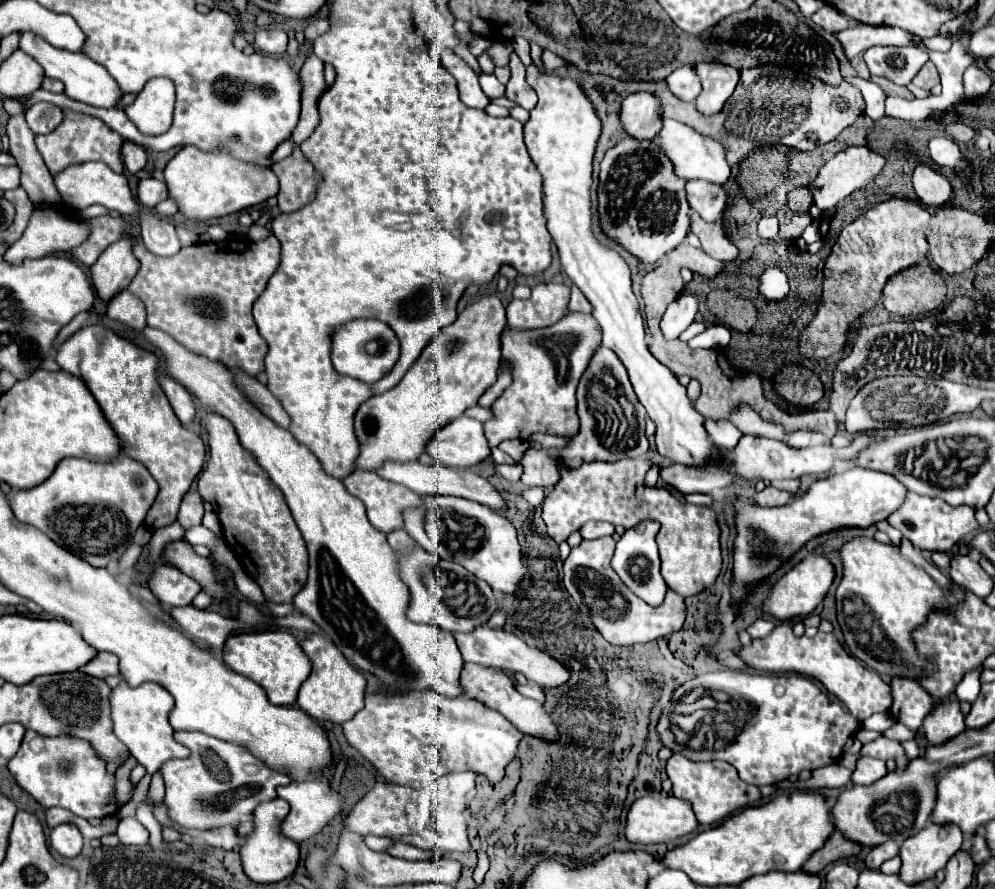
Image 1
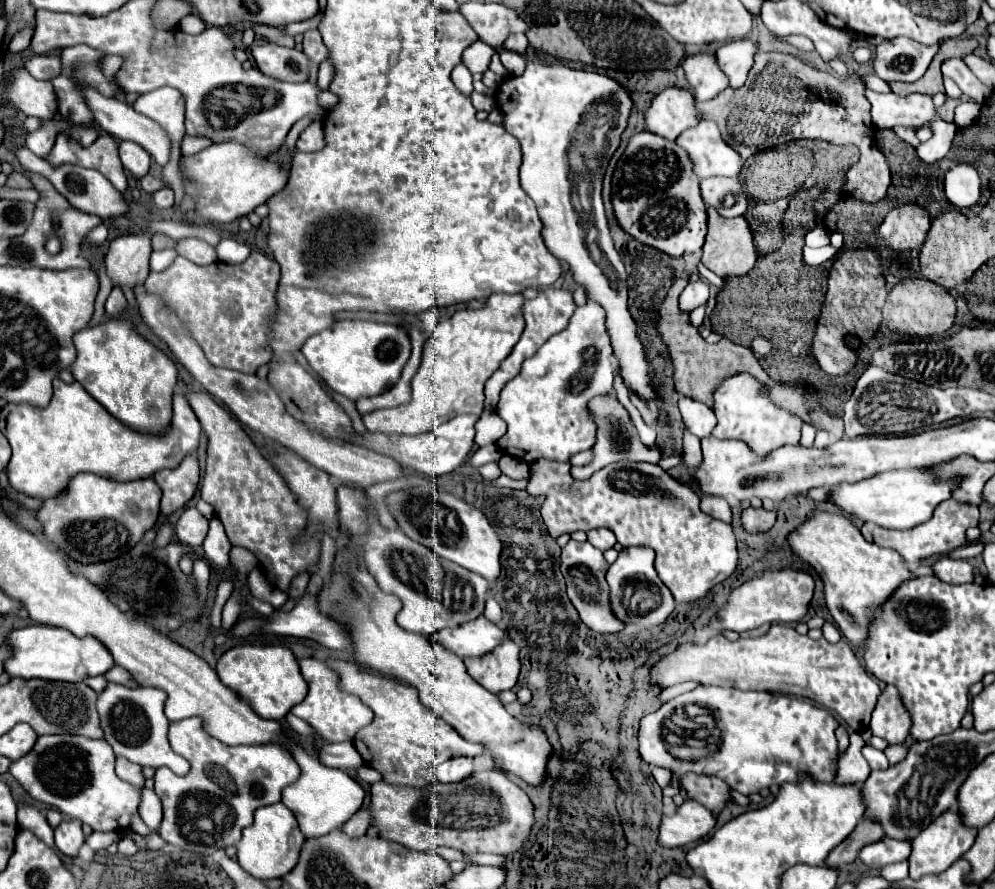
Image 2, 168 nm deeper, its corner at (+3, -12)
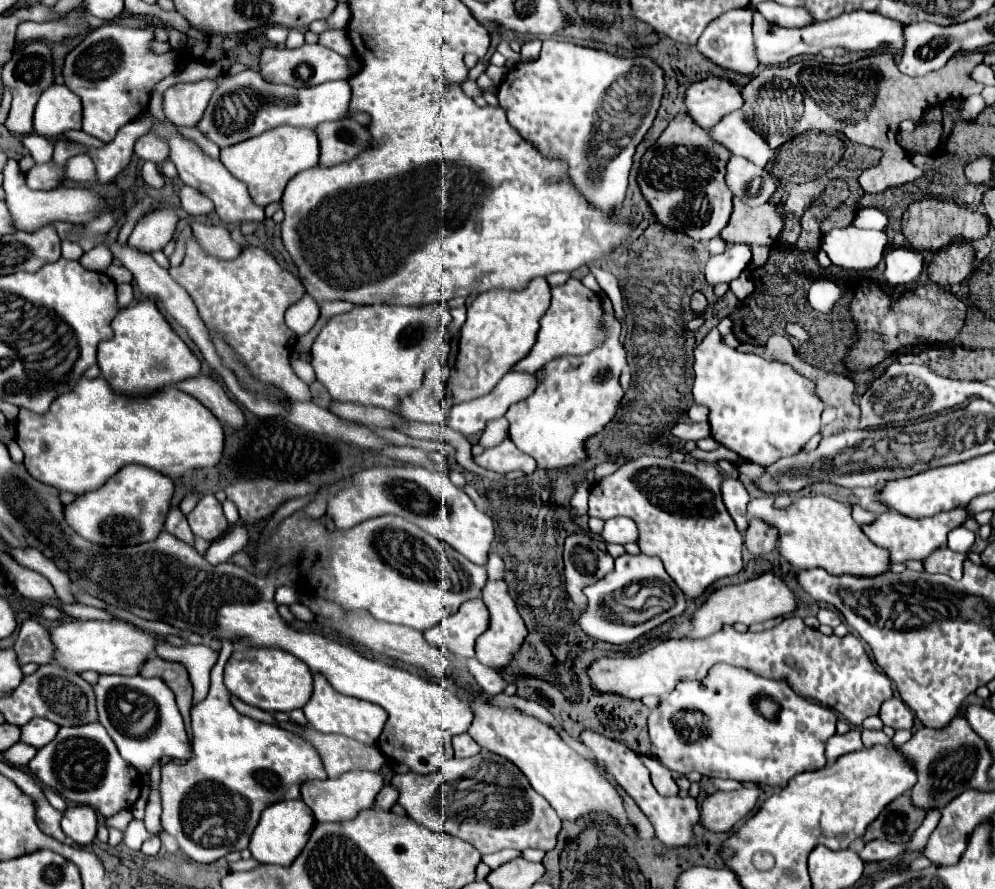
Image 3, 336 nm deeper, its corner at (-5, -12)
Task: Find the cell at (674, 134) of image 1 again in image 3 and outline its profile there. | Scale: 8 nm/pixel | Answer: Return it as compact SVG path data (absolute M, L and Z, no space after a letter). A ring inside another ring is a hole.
M742 109L722 117L722 121L712 129L712 137L716 137L722 145L728 145L732 155L748 157L756 161L756 165L768 165L774 155L774 149L768 145L766 137L754 131Z

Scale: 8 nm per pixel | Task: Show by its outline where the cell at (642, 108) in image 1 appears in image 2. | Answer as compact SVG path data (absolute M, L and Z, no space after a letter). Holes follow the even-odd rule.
M664 89L644 111L644 131L674 141L680 131L698 123L692 95L686 89Z

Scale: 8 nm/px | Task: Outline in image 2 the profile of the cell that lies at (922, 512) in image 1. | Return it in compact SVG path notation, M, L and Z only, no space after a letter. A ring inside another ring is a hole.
M946 499L934 509L932 519L926 521L924 525L918 525L918 527L908 529L908 531L890 531L890 529L876 527L874 529L874 543L880 545L880 547L896 549L908 563L920 563L922 559L928 559L932 555L950 553L950 551L954 551L958 547L968 545L966 529L974 527L974 525L978 525L978 507L962 505L962 503L954 501L954 499Z

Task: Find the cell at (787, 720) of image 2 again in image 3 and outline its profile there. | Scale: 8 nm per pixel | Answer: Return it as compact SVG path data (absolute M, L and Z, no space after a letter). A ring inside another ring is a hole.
M720 663L710 669L704 681L682 681L676 685L676 689L650 713L648 731L658 761L680 777L698 771L704 777L786 787L796 775L816 771L826 765L824 747L826 741L836 733L836 721L838 717L834 711L796 695L786 681L764 679L748 669L736 669ZM764 699L770 699L776 705L772 713L764 713L762 707L758 707L758 703Z

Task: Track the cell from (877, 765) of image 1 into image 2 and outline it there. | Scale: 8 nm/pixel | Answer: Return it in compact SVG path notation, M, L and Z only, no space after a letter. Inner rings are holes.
M850 733L850 747L846 753L840 755L838 761L838 775L836 775L838 785L856 785L868 779L872 769L862 755L862 747L864 739L858 733Z

